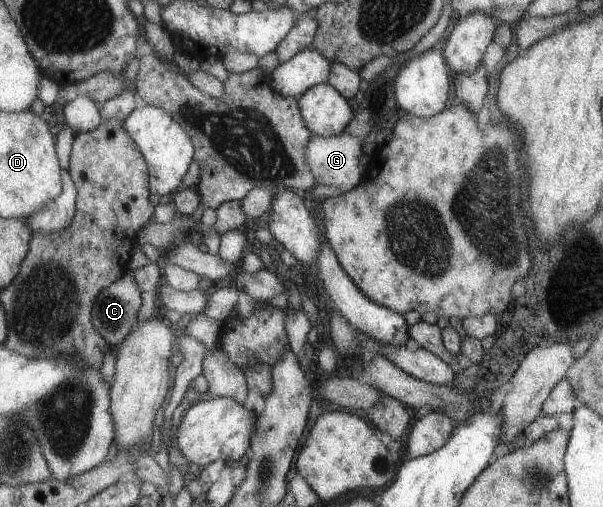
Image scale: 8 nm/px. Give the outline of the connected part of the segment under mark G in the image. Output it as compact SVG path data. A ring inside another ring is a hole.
M340 133L329 137L309 134L303 154L305 154L305 164L309 166L316 185L333 186L339 192L345 193L361 181L361 170L363 170L359 168L361 150L364 150L364 143L359 138L347 134Z

